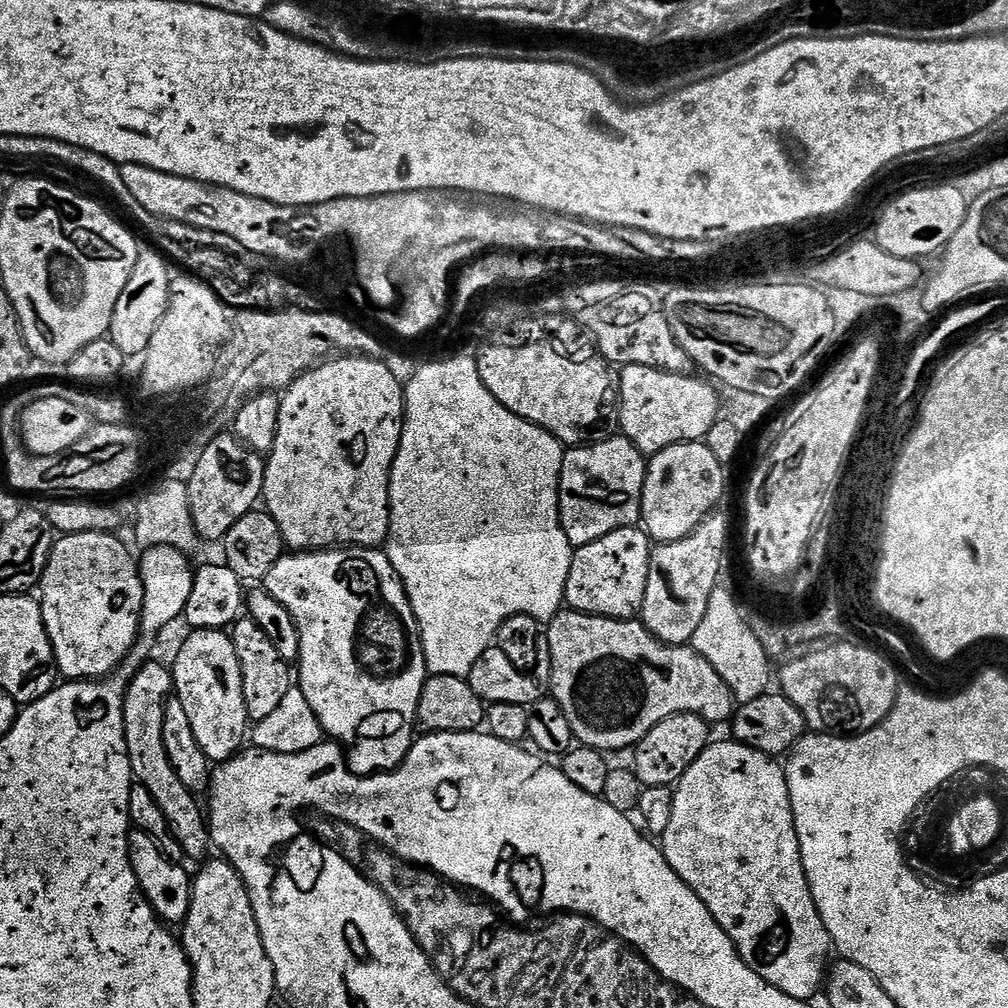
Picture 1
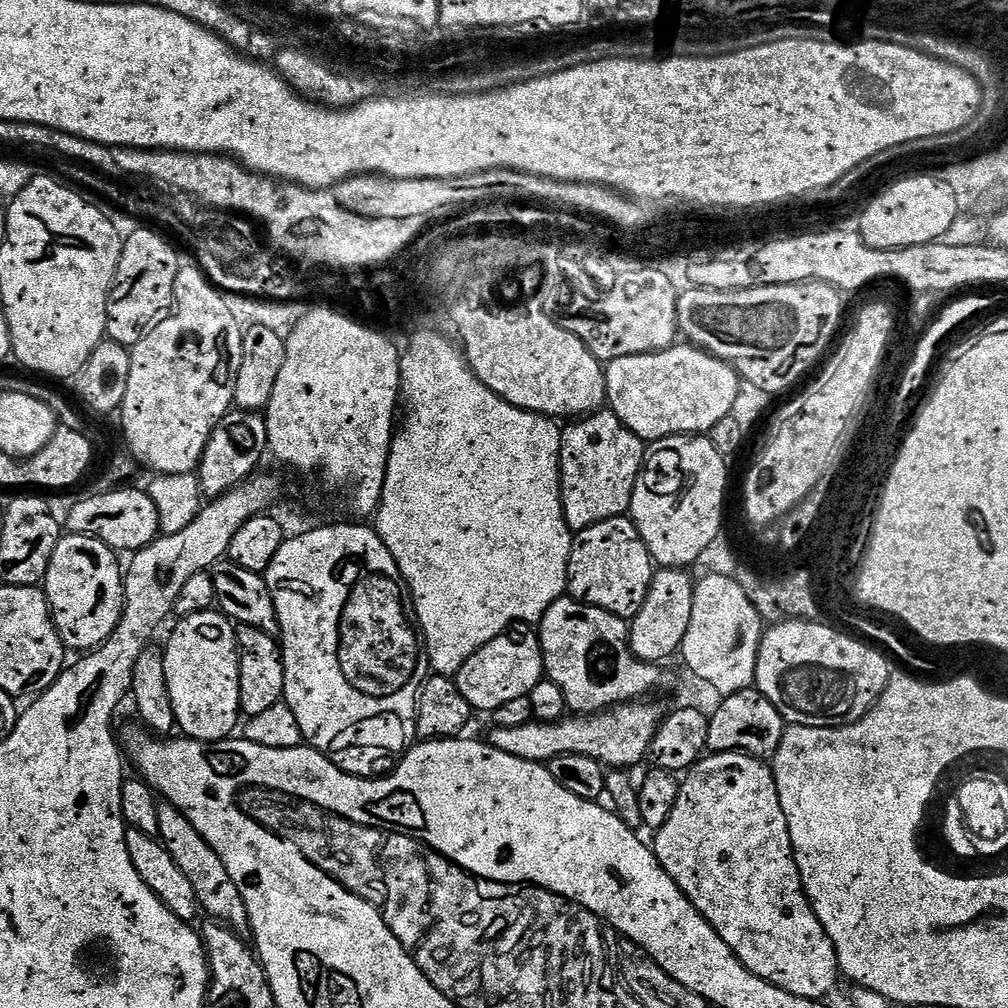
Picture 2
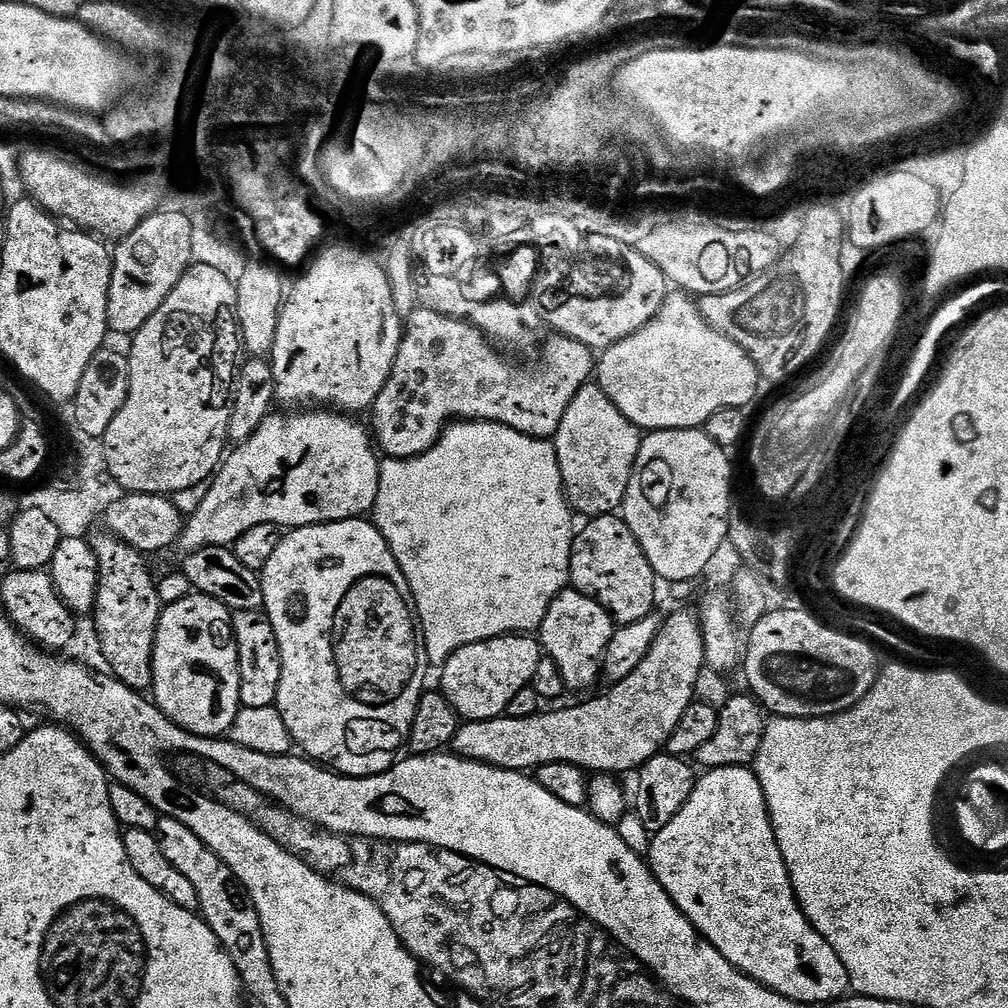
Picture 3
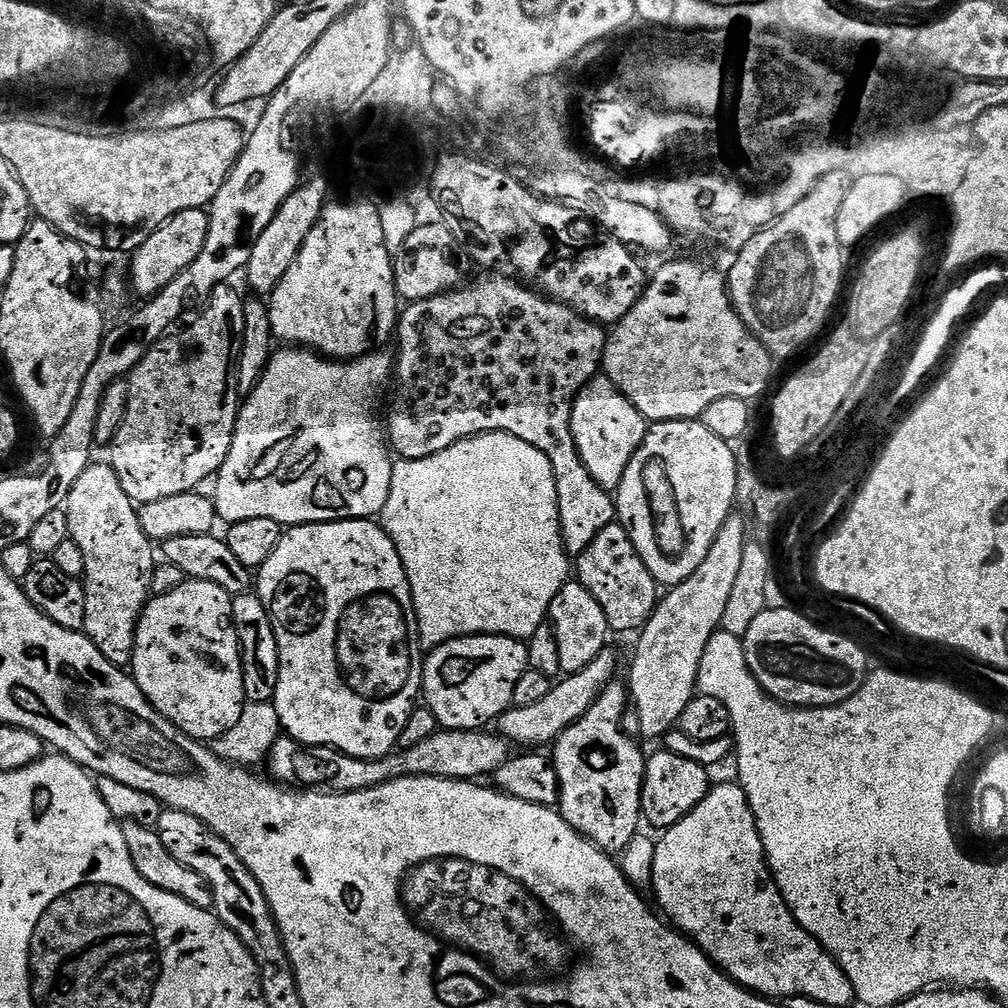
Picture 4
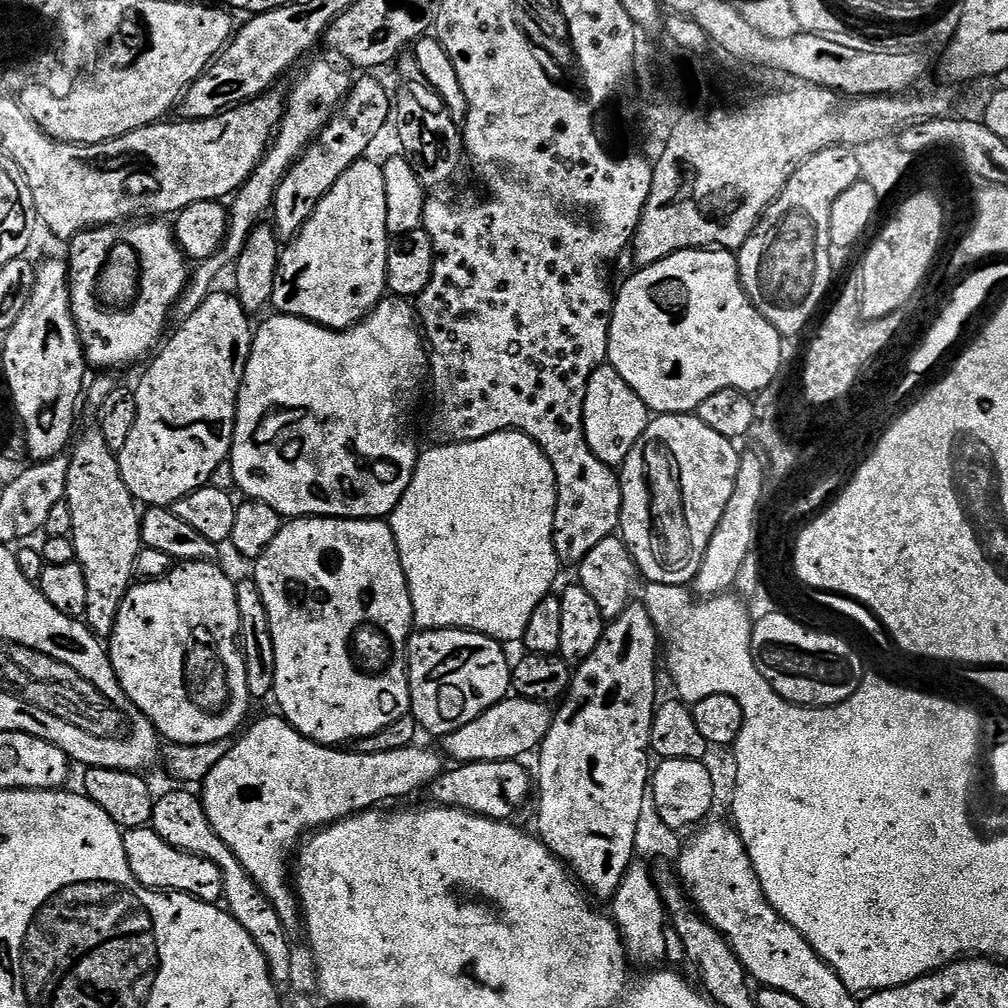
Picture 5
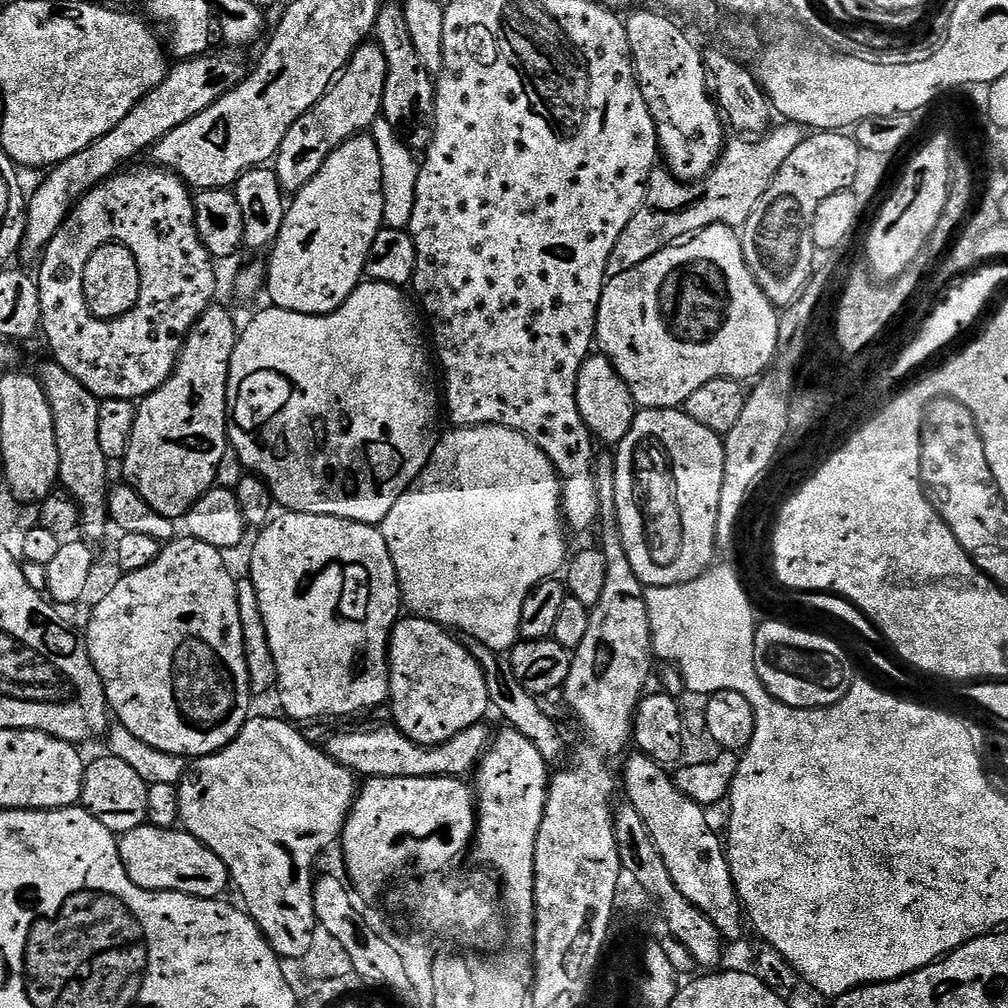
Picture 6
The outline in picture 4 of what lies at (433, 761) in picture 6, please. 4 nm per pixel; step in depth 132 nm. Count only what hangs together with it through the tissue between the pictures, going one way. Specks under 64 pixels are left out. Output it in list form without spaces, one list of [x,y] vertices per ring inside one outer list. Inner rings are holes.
[[[611,650],[600,652],[598,658],[594,658],[594,662],[590,662],[590,666],[557,679],[552,685],[550,694],[546,694],[546,698],[542,698],[542,702],[534,702],[531,706],[513,706],[508,708],[498,718],[498,725],[500,724],[500,728],[498,727],[499,735],[513,745],[551,745],[567,728],[574,726],[580,721],[582,714],[586,714],[586,710],[600,697],[600,691],[615,677],[612,676],[615,672],[615,654]]]

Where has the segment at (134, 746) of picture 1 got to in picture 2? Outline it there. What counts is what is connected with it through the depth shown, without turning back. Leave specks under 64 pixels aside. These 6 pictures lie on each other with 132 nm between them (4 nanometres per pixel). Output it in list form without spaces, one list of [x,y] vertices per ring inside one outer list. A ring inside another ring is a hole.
[[[164,802],[158,810],[158,839],[161,844],[170,850],[170,858],[186,874],[190,886],[194,886],[194,894],[198,894],[198,902],[205,913],[209,912],[213,921],[227,924],[233,930],[244,930],[248,928],[248,911],[246,902],[242,902],[242,894],[238,894],[238,886],[234,886],[234,878],[223,864],[222,858],[218,858],[216,851],[194,830],[190,818],[182,814],[182,810],[175,805]]]

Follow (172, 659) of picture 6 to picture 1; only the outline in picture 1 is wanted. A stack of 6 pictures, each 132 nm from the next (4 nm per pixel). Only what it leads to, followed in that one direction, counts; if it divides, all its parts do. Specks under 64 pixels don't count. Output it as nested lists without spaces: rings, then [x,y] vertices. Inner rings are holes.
[[[198,628],[187,634],[189,636],[176,652],[176,661],[170,664],[174,696],[186,709],[194,738],[198,738],[198,746],[202,746],[202,754],[206,754],[210,762],[223,762],[241,751],[250,728],[246,698],[242,694],[242,666],[227,631]]]

